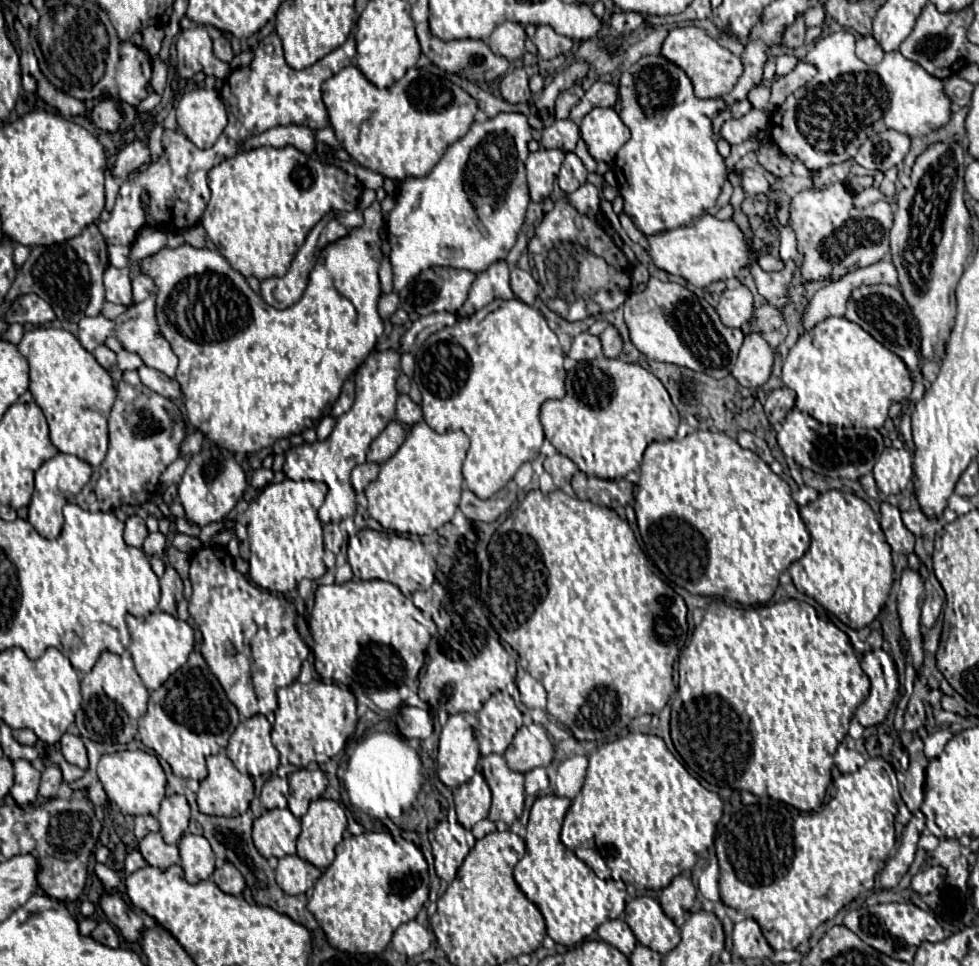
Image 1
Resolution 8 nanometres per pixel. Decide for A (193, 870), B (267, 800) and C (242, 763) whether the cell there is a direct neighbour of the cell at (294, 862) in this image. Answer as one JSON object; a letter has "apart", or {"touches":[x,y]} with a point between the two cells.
{"A":"apart","B":"apart","C":"apart"}

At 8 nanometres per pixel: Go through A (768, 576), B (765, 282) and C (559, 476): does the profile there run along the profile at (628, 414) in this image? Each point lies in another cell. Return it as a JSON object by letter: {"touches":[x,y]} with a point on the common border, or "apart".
{"A":{"touches":[653,442]},"B":"apart","C":{"touches":[565,456]}}

